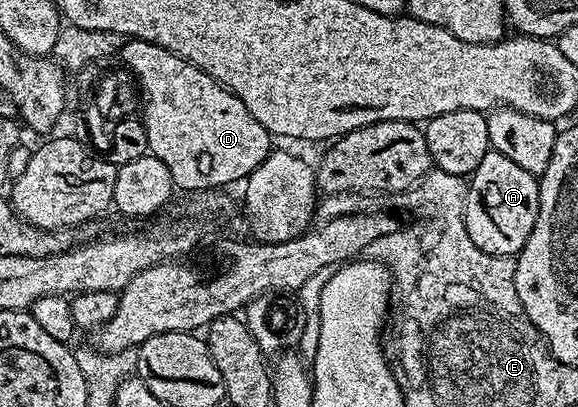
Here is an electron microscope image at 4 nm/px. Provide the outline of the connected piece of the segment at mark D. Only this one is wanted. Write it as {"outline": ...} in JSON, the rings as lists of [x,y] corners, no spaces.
{"outline":[[[133,37],[123,42],[120,57],[130,66],[129,74],[140,88],[140,99],[142,97],[146,102],[140,118],[148,133],[149,154],[168,165],[168,173],[172,173],[172,181],[179,192],[201,193],[226,189],[229,183],[241,184],[270,156],[270,131],[264,129],[264,125],[260,125],[260,121],[256,121],[252,113],[248,113],[248,105],[244,105],[240,97],[236,97],[224,84],[217,83],[211,75],[204,73],[204,69],[192,65],[184,57],[160,45]]]}

